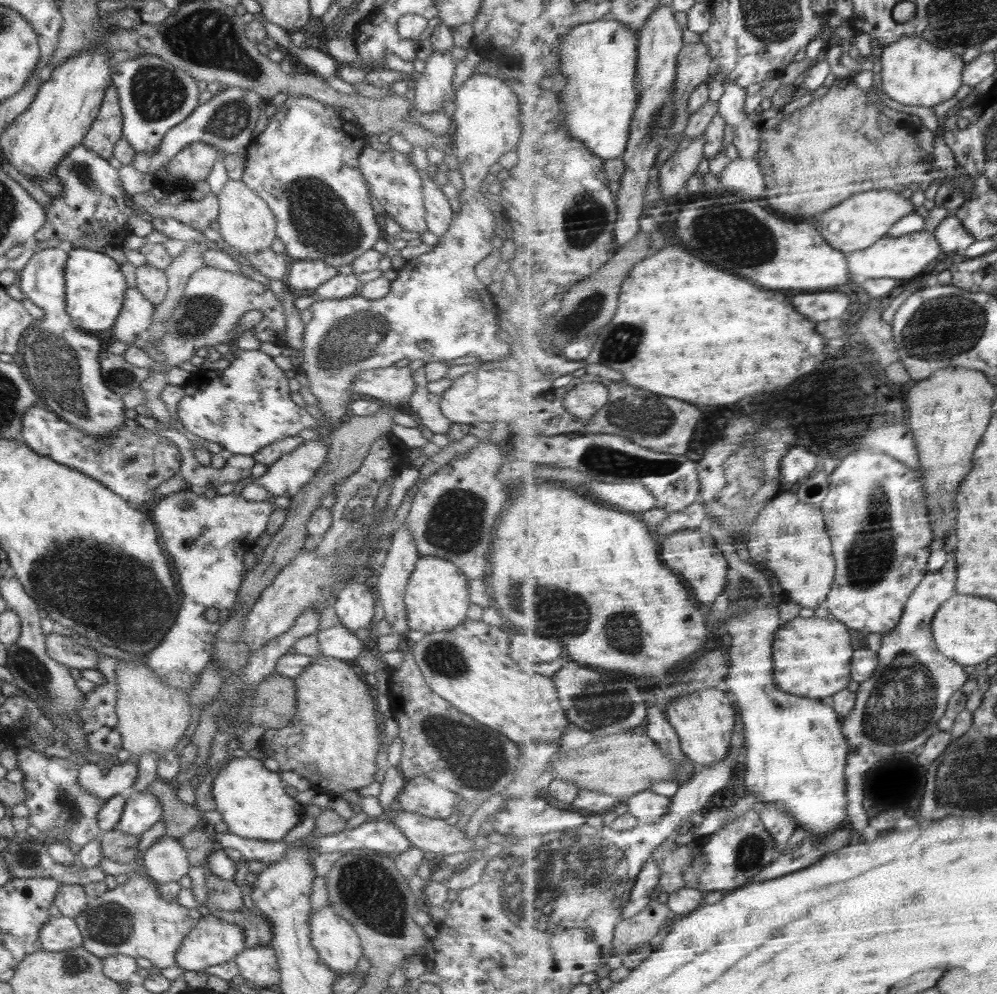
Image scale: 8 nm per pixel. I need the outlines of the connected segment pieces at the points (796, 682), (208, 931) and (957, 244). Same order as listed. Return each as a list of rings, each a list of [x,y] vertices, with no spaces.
[[[798,617],[785,623],[777,634],[774,676],[782,690],[822,700],[850,686],[855,653],[849,626],[842,621],[833,617]]]
[[[199,905],[196,909],[200,913],[200,919],[192,931],[184,938],[182,945],[176,954],[177,966],[185,971],[194,970],[194,972],[204,971],[208,966],[218,966],[222,962],[233,960],[238,954],[247,950],[246,937],[244,929],[239,926],[238,922],[230,924],[218,920],[211,912],[207,911],[205,906]]]
[[[948,215],[935,230],[937,239],[942,242],[947,253],[963,253],[977,238],[965,227],[958,215]]]

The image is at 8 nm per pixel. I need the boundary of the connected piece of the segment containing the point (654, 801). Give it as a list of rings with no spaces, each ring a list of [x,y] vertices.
[[[651,789],[634,794],[625,802],[643,824],[654,824],[662,820],[673,805],[673,797],[653,792]]]

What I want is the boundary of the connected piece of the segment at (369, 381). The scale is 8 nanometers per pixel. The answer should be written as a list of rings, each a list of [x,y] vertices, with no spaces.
[[[404,364],[362,371],[354,382],[354,393],[368,395],[383,405],[400,407],[410,400],[416,388],[412,373]]]

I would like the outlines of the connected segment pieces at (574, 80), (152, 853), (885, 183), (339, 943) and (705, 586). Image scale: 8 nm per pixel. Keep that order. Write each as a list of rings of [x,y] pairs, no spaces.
[[[604,18],[571,30],[558,53],[561,72],[569,76],[568,86],[562,90],[563,103],[567,104],[568,130],[572,137],[585,142],[606,160],[622,157],[629,148],[633,120],[642,98],[637,87],[639,50],[639,34],[628,23]]]
[[[164,835],[157,838],[143,854],[144,867],[156,884],[178,883],[189,874],[187,852],[177,838]]]
[[[852,76],[838,77],[832,92],[824,98],[815,98],[807,106],[794,111],[777,128],[763,131],[763,143],[758,154],[765,178],[767,179],[766,203],[772,212],[781,216],[812,216],[822,214],[844,200],[870,190],[928,191],[934,182],[944,183],[950,174],[938,169],[938,162],[932,160],[932,154],[920,146],[916,132],[919,121],[894,121],[870,102],[867,91]]]
[[[330,906],[314,912],[310,916],[310,937],[312,938],[312,946],[318,951],[318,955],[322,962],[332,972],[340,975],[346,975],[357,972],[356,964],[363,956],[361,941],[358,934],[354,931],[351,924],[344,920],[342,916],[336,914],[336,911]]]
[[[707,527],[682,530],[682,532],[672,534],[668,540],[663,542],[663,557],[667,564],[676,573],[682,574],[684,580],[694,588],[699,602],[704,602],[704,606],[708,604],[712,606],[728,584],[728,572],[730,572],[728,558],[724,556],[722,548],[718,546],[716,538],[712,536],[712,532],[709,532]]]

